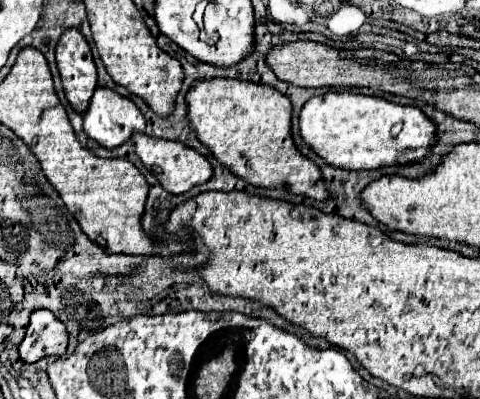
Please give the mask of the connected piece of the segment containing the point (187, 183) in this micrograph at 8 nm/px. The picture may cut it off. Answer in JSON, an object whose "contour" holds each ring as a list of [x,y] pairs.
{"contour":[[[134,133],[132,141],[136,143],[136,153],[142,159],[142,163],[146,165],[146,169],[152,171],[158,177],[160,185],[172,195],[186,193],[192,187],[202,185],[212,177],[212,165],[208,163],[208,159],[204,155],[200,155],[192,147],[186,147],[176,141],[158,141],[158,139],[148,137],[144,133]]]}

